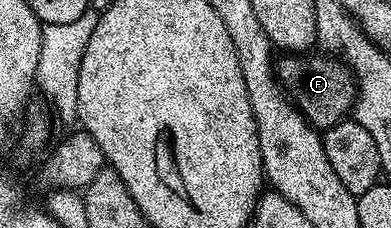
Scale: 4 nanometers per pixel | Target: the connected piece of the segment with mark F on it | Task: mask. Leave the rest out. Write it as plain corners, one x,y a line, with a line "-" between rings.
293,52
276,63
275,73
285,87
290,102
318,131
329,130
350,117
357,100
357,80
344,62
324,52

